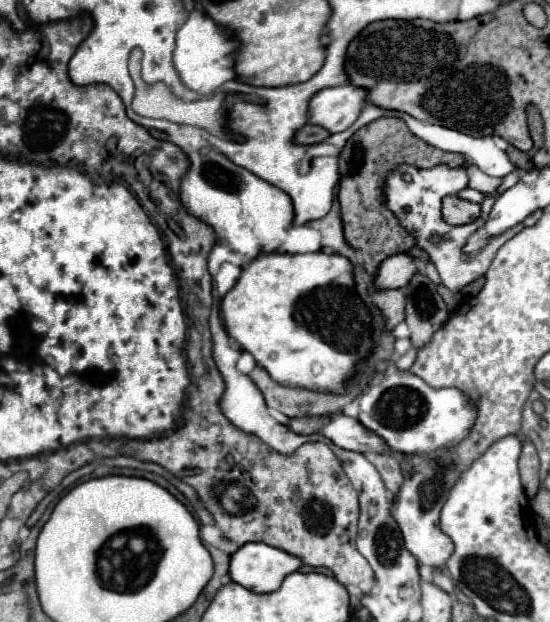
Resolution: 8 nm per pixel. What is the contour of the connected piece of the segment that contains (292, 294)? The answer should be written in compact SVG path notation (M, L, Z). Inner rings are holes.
M260 254L250 266L242 268L238 282L222 298L220 308L226 332L244 352L254 356L256 364L264 368L270 378L286 386L344 392L344 380L354 372L356 360L364 358L372 348L370 316L356 296L352 264L338 254Z

